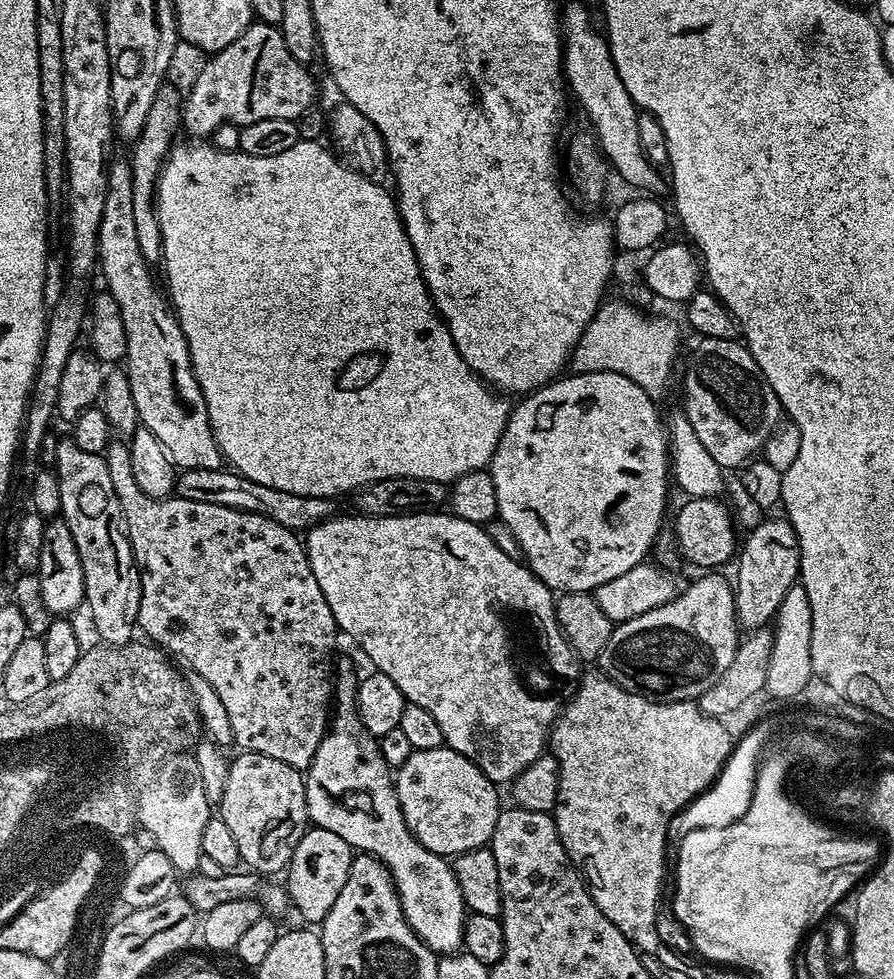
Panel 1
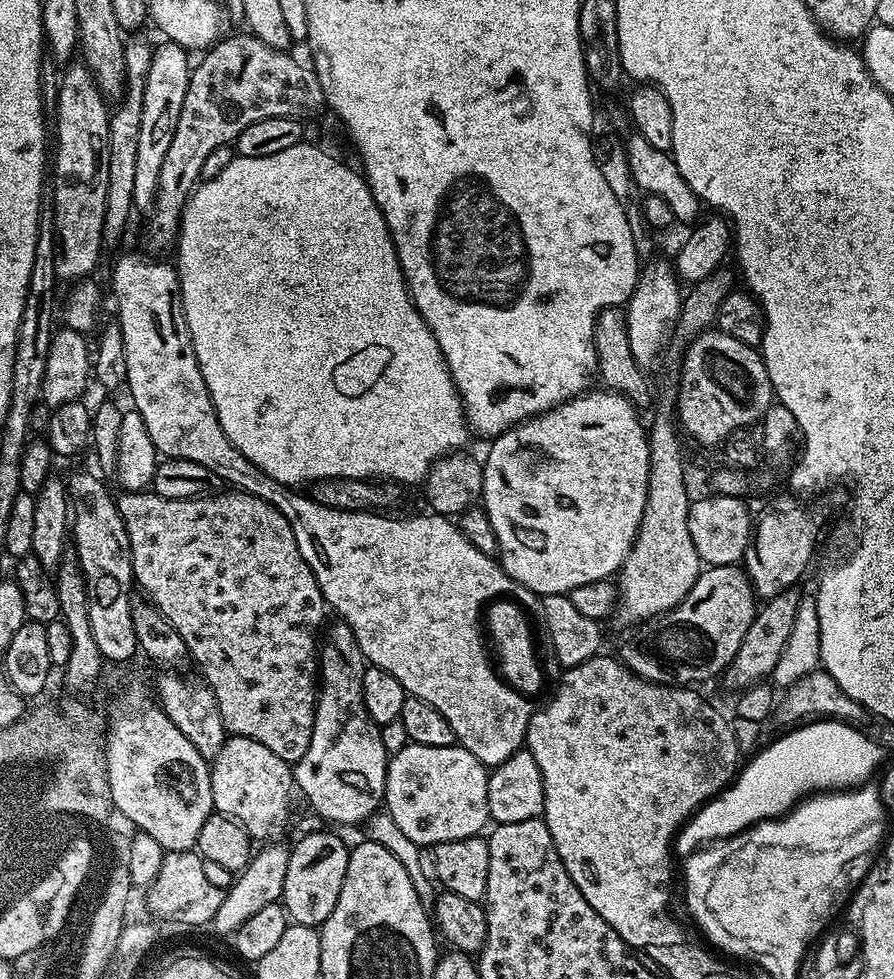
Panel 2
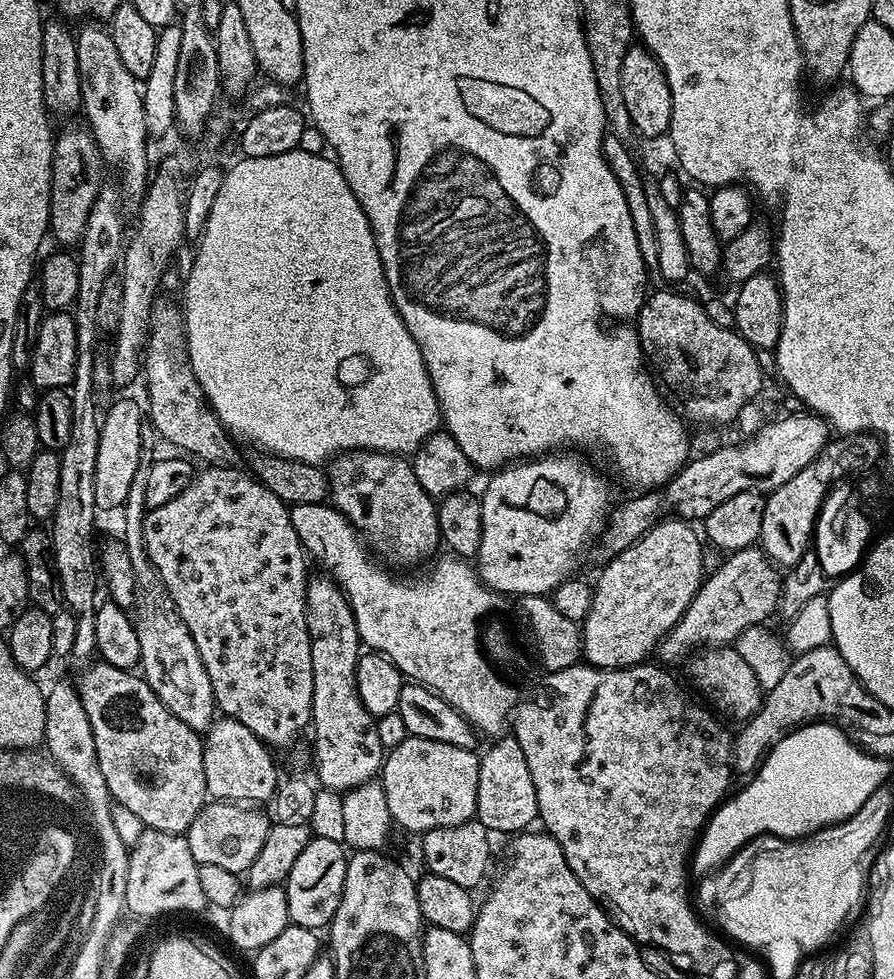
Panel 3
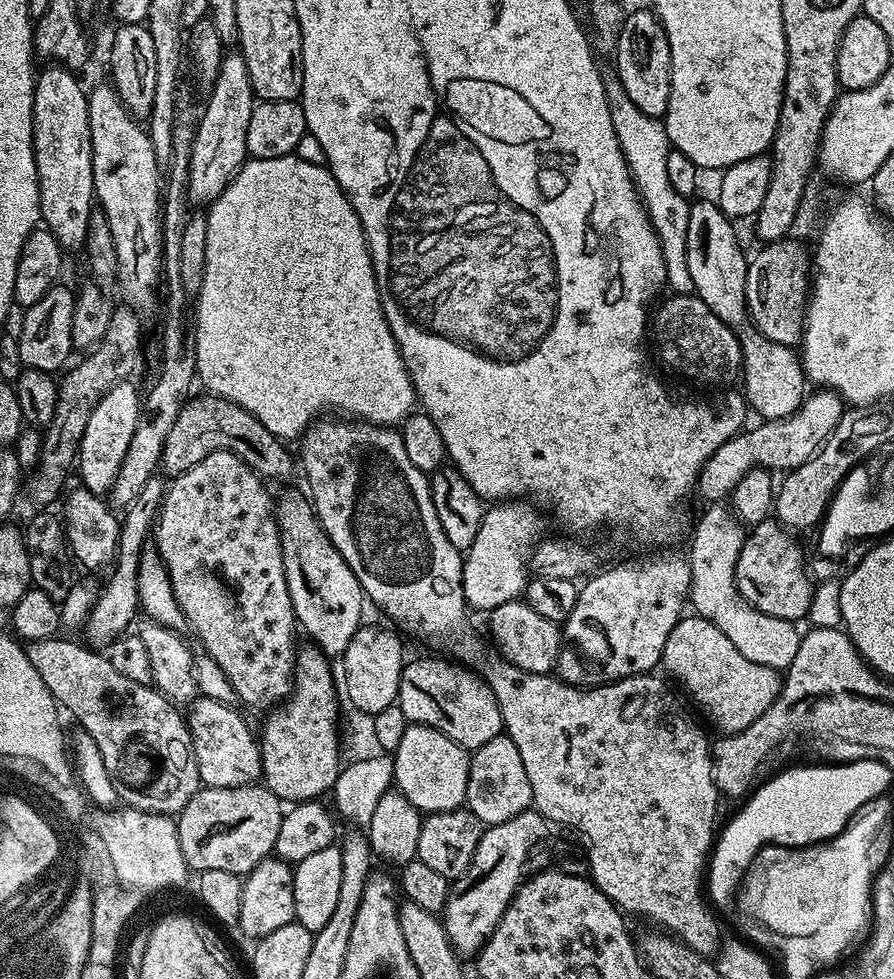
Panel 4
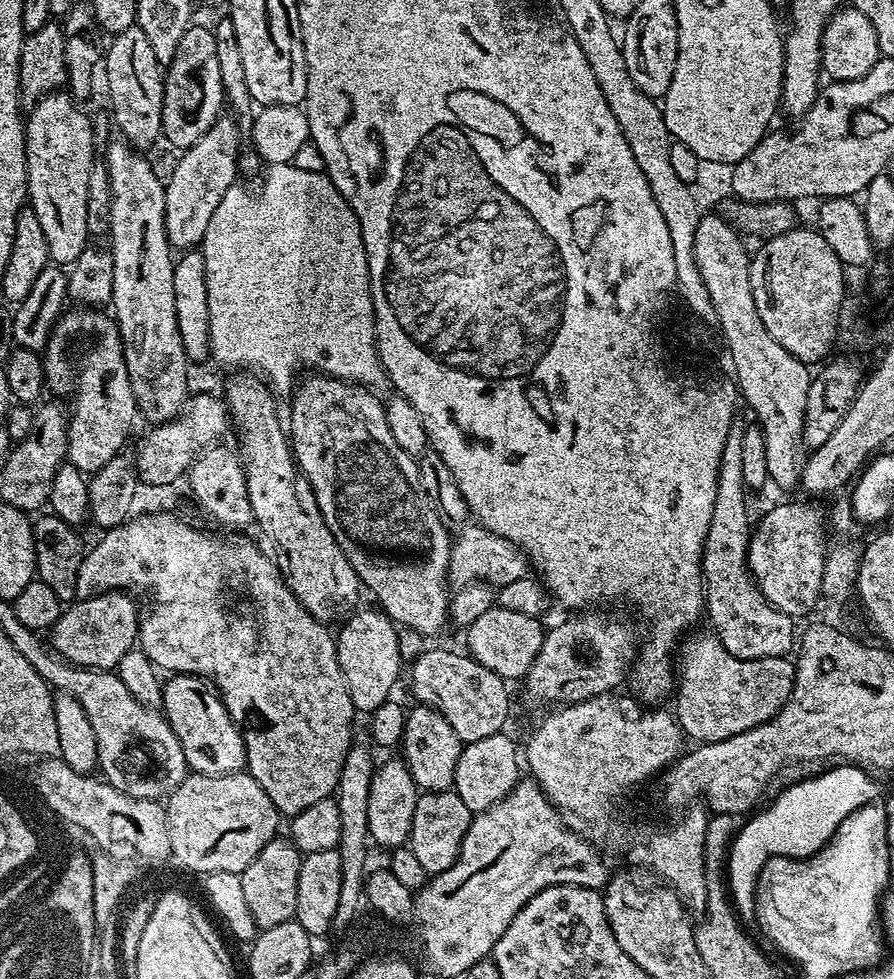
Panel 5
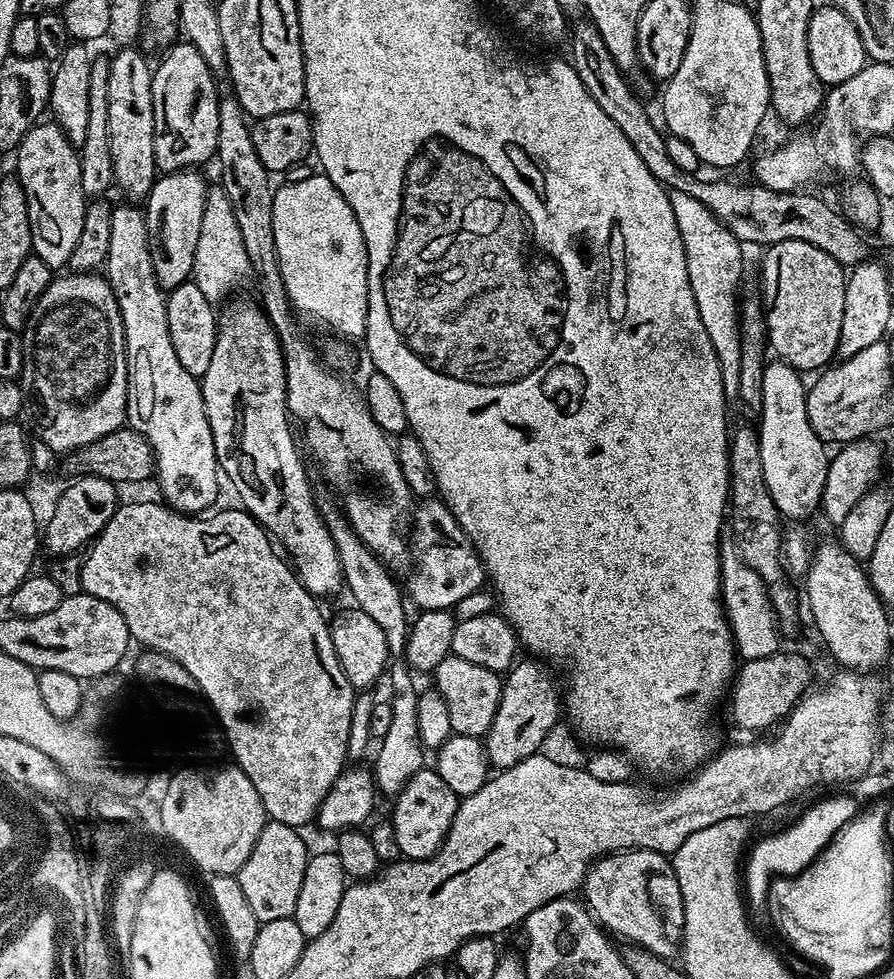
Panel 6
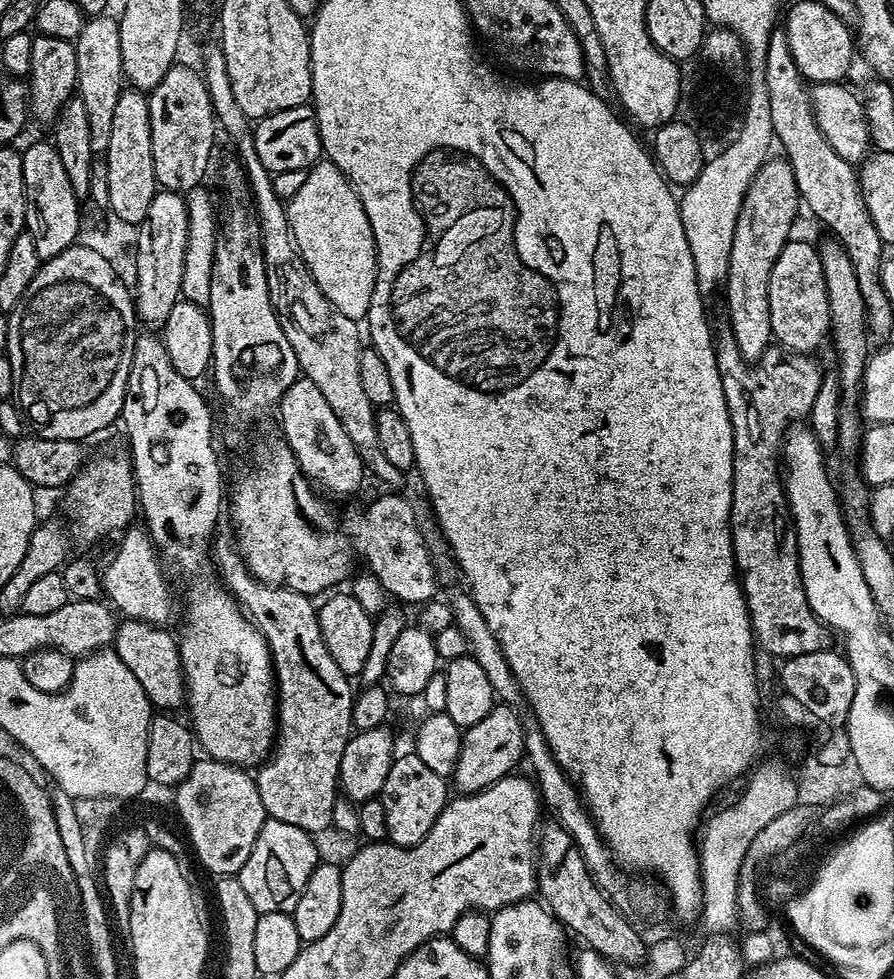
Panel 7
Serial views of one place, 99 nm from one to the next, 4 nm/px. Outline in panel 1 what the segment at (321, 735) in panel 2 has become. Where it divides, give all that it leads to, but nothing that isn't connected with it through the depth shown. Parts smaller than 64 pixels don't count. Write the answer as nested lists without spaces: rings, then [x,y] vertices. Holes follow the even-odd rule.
[[[337,659],[334,664],[334,703],[330,709],[328,731],[318,742],[318,754],[303,773],[304,793],[308,807],[308,819],[315,827],[338,834],[357,853],[373,856],[388,867],[396,893],[402,906],[402,914],[412,927],[413,934],[427,948],[437,954],[459,953],[464,942],[466,909],[462,890],[458,890],[458,878],[454,878],[451,863],[445,857],[426,850],[416,841],[414,834],[402,818],[402,806],[398,806],[398,794],[393,769],[382,758],[380,741],[362,726],[362,718],[356,709],[358,675],[348,660]]]

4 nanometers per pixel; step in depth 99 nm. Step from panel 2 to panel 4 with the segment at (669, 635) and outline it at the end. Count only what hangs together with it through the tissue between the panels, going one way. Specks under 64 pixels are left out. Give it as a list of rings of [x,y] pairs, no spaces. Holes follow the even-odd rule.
[[[772,518],[761,524],[751,525],[738,556],[736,584],[742,598],[758,611],[764,611],[774,618],[800,622],[807,617],[810,610],[814,584],[810,579],[806,556],[804,560],[804,552],[792,536],[795,535],[789,529]]]

